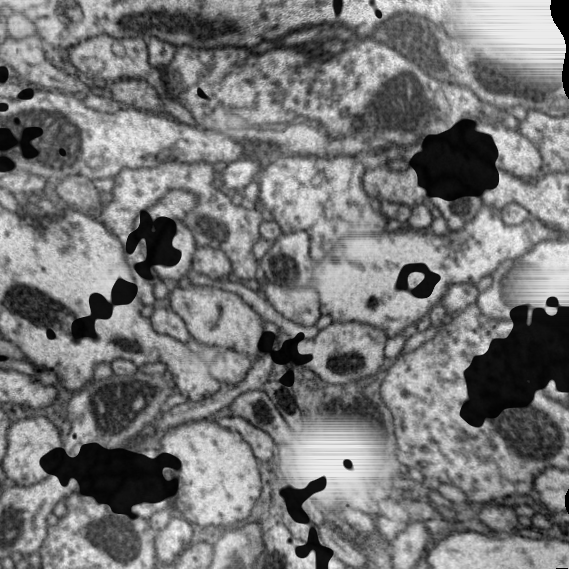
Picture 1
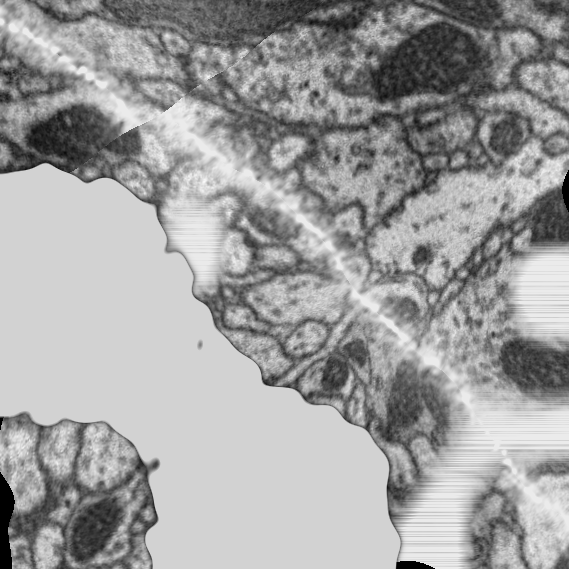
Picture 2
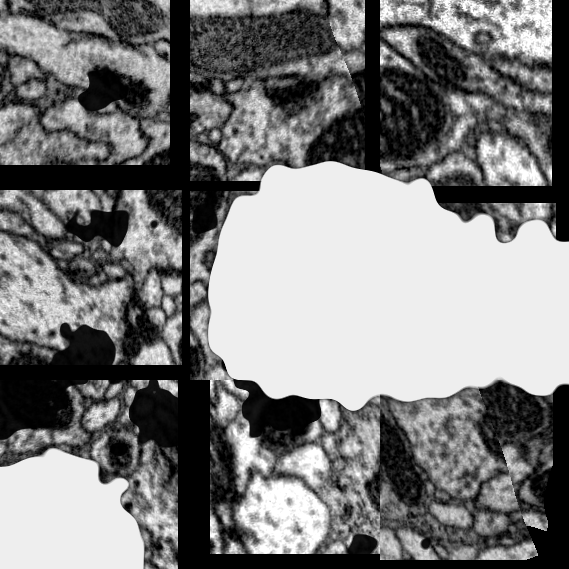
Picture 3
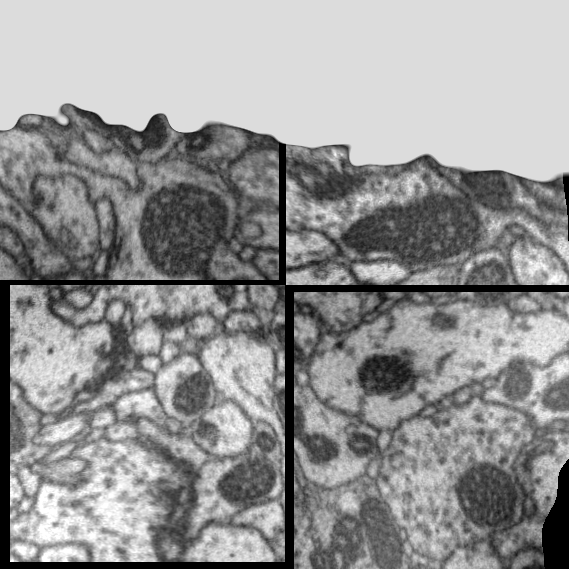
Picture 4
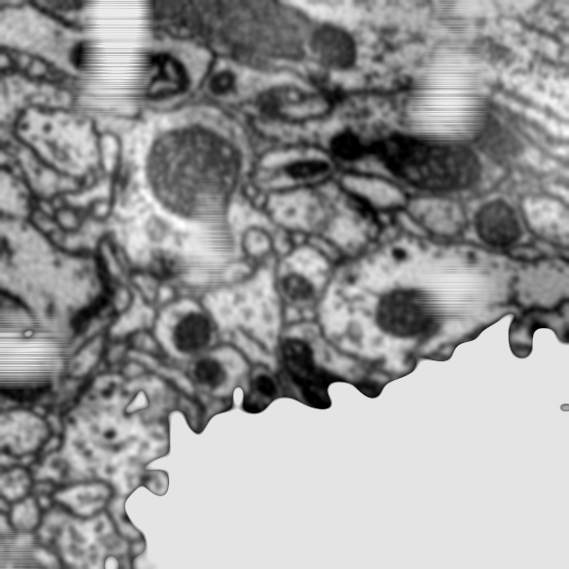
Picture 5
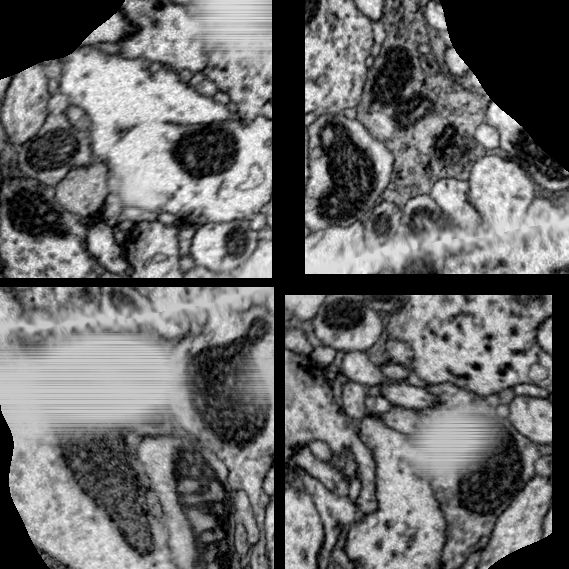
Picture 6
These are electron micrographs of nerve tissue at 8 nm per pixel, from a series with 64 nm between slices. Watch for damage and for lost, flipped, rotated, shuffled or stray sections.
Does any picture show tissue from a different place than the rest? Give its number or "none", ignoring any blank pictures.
none

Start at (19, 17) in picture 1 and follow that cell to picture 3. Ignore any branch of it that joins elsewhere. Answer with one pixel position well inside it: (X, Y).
(140, 81)

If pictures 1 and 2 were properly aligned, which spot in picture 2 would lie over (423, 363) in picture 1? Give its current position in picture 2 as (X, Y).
(459, 308)

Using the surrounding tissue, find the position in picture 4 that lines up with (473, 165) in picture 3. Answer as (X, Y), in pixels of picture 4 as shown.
(500, 261)

